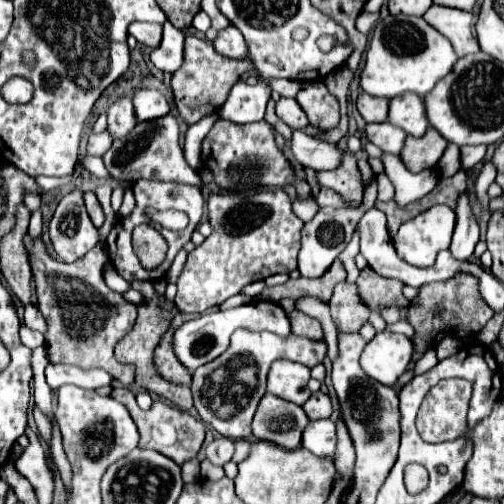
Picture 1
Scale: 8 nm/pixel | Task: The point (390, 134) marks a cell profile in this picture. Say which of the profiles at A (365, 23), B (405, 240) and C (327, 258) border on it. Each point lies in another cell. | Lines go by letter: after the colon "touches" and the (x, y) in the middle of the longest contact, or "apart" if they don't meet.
A: apart
B: apart
C: apart

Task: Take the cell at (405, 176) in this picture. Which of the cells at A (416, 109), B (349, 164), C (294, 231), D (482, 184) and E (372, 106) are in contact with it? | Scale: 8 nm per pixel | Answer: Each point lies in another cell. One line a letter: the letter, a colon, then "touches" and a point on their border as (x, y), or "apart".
A: apart
B: apart
C: apart
D: apart
E: apart

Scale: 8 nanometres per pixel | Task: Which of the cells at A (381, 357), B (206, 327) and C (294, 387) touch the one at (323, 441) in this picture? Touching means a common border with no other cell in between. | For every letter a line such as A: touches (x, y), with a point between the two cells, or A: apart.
A: apart
B: apart
C: apart

